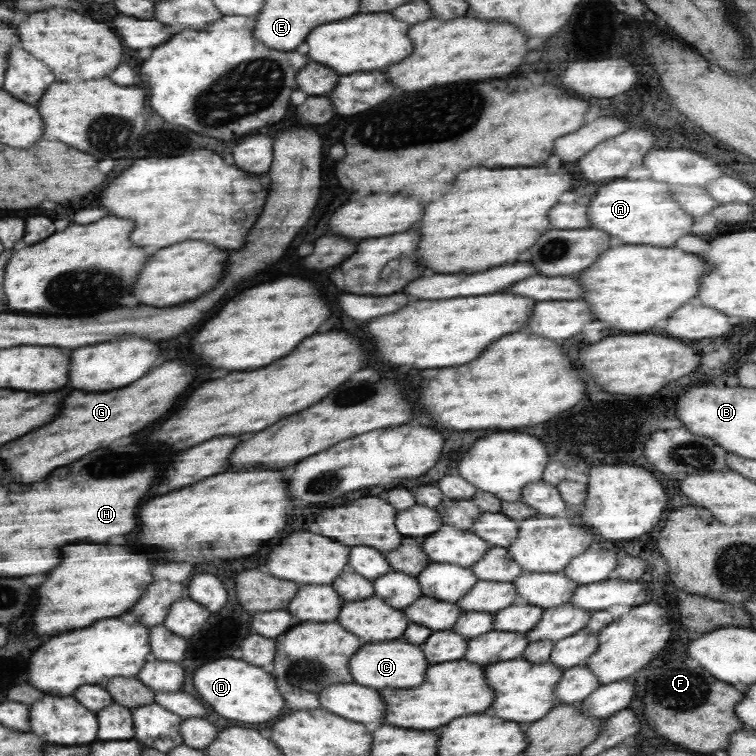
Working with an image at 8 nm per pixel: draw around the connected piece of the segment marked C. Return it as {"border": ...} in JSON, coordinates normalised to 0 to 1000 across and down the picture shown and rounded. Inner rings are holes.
{"border":[[[534,844],[520,848],[481,851],[484,857],[474,860],[464,873],[464,888],[471,905],[484,906],[496,911],[550,910],[561,902],[561,889],[566,884],[566,870],[556,854],[537,848]]]}

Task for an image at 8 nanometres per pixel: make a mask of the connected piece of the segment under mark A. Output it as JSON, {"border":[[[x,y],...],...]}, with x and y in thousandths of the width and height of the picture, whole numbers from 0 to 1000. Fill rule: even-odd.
{"border":[[[862,235],[815,237],[791,249],[791,254],[780,267],[780,286],[786,286],[786,302],[820,315],[820,320],[828,320],[828,323],[890,327],[897,315],[913,307],[915,288],[889,265],[881,243]]]}

